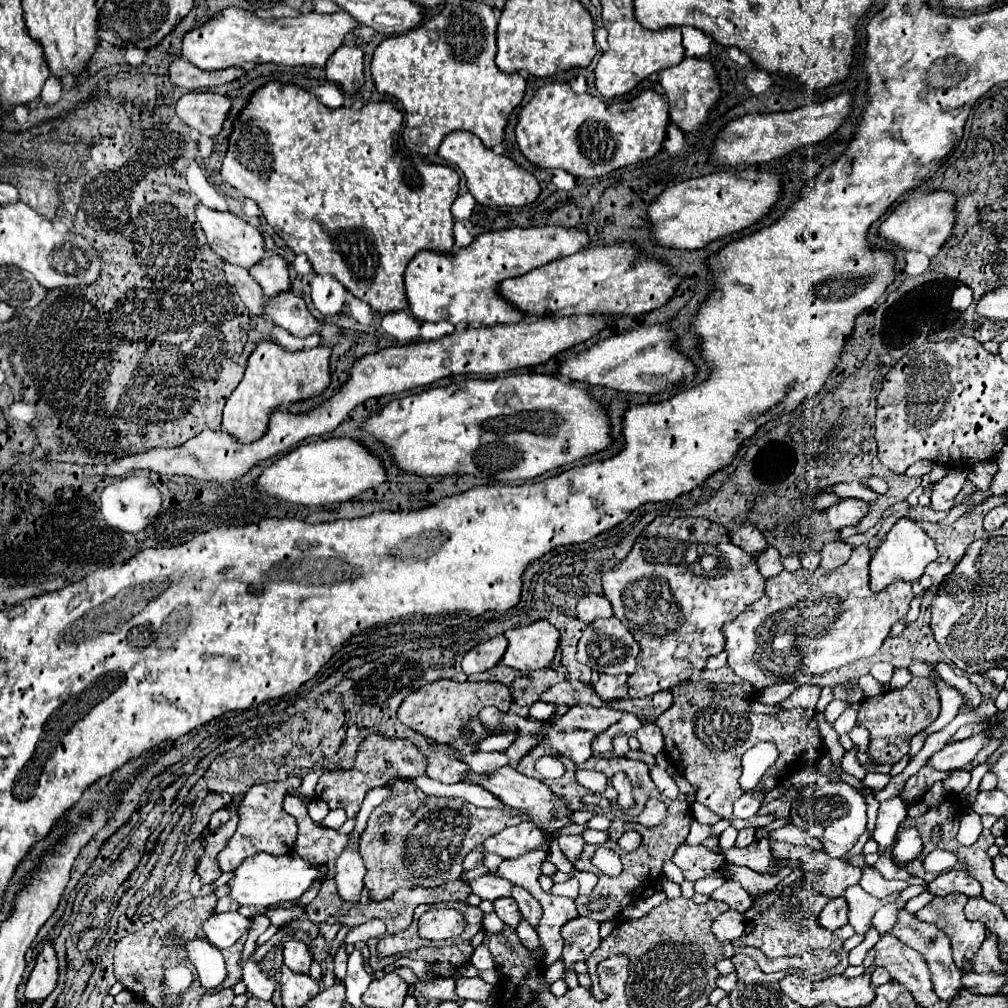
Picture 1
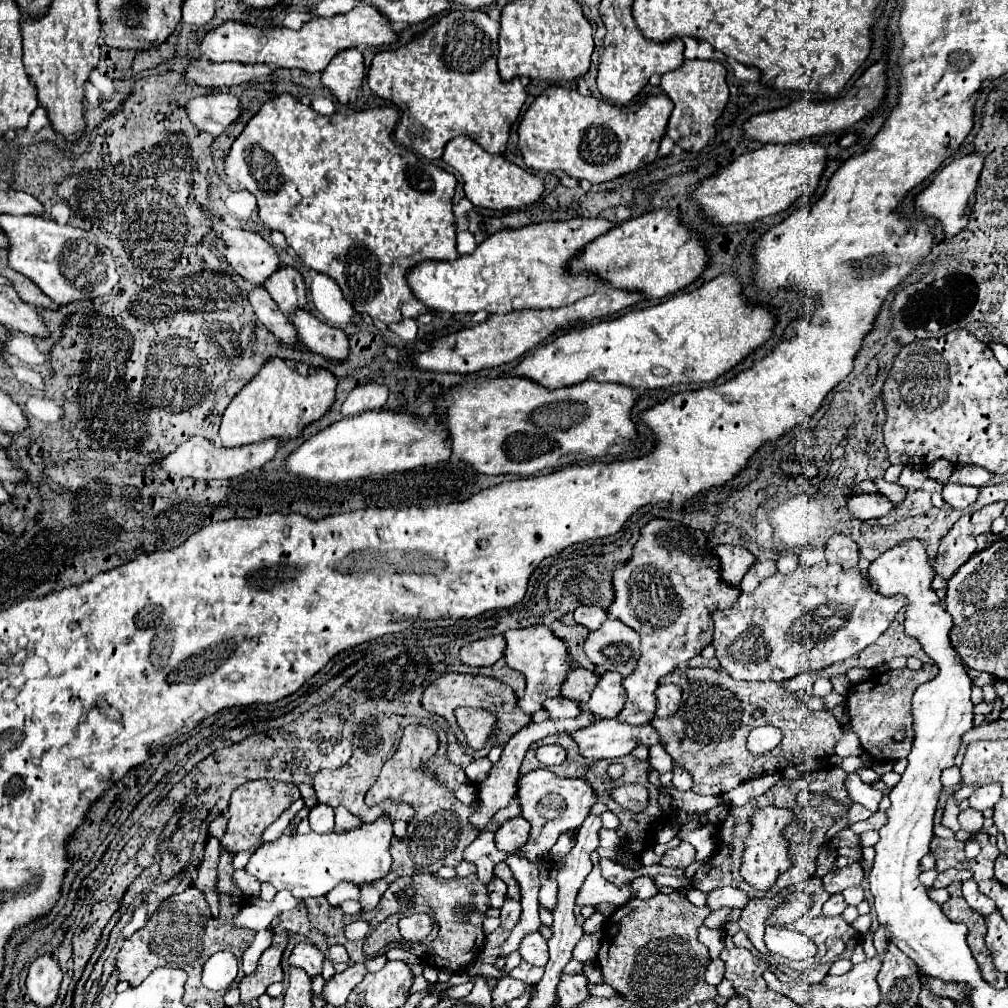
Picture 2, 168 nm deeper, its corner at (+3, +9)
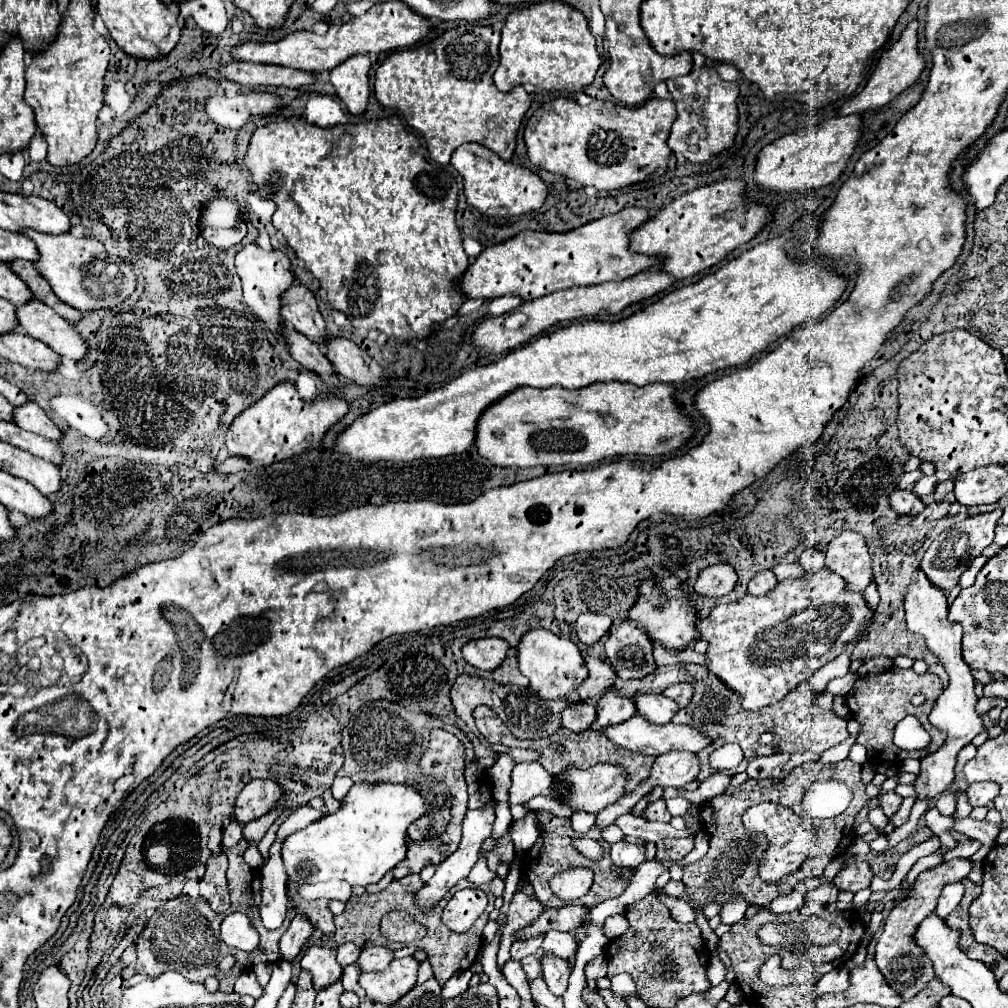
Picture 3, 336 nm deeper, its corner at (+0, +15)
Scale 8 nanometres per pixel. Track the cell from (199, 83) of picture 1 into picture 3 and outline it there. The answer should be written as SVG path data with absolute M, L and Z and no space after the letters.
M230 62L220 66L220 76L238 82L244 86L288 86L300 88L304 84L312 84L314 78L310 72L276 66L276 64L254 64L254 62Z

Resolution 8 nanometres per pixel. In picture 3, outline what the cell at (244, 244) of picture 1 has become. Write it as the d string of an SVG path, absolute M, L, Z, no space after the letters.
M246 244L238 254L236 254L236 272L238 272L238 276L240 276L240 280L242 280L242 290L244 290L244 302L252 308L252 312L256 314L256 316L260 316L266 324L268 324L268 328L274 332L274 334L278 334L278 338L282 340L282 336L280 336L280 324L284 322L282 320L282 316L280 316L280 294L294 282L294 276L292 276L292 268L290 268L290 260L288 260L288 256L282 252L282 250L264 250L264 248L260 248L258 244Z

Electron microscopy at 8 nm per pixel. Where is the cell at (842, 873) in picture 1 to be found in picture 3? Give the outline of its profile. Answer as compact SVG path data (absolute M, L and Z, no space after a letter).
M864 860L860 862L852 862L846 864L834 878L834 884L838 890L848 890L848 892L858 892L862 888L870 886L872 880L872 870L868 868L868 864Z

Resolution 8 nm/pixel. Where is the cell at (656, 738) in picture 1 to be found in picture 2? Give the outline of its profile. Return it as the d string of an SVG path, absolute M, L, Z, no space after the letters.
M597 720L573 732L573 738L579 746L579 754L592 759L621 758L639 746L663 746L659 732L651 724L629 726L619 720Z

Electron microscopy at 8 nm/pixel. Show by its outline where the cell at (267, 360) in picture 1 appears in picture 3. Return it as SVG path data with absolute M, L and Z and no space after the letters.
M280 382L272 386L256 404L242 410L228 428L226 448L228 456L238 454L254 462L256 466L266 466L272 462L286 460L300 454L308 446L318 446L324 432L336 424L348 412L344 398L326 392L310 402L302 400L296 386L290 382Z

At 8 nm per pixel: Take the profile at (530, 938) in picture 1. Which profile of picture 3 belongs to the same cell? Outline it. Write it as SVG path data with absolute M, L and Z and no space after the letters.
M544 952L540 956L540 964L542 964L544 980L546 980L548 988L550 988L550 992L556 994L556 996L562 996L564 990L566 990L566 986L568 986L568 976L570 976L568 962L562 960L560 956Z

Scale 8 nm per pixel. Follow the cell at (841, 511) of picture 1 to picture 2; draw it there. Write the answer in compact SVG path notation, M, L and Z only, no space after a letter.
M857 494L847 500L847 506L849 506L851 516L861 518L861 520L881 518L895 508L895 504L881 494Z

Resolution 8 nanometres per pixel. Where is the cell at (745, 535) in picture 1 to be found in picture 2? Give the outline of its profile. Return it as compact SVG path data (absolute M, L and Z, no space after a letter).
M717 546L715 556L719 558L719 576L729 586L737 586L755 562L753 554L739 546Z

